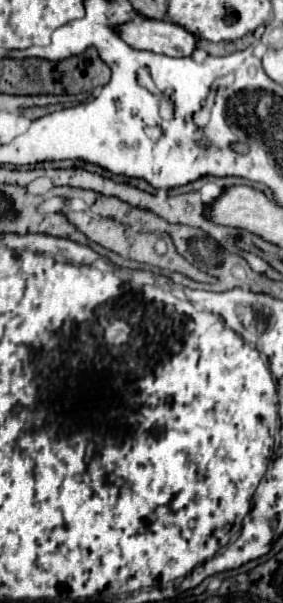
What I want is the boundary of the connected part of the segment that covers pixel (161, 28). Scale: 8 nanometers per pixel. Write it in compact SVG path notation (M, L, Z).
M137 17L117 25L115 33L133 49L147 49L169 57L187 57L195 49L195 37L169 21Z

